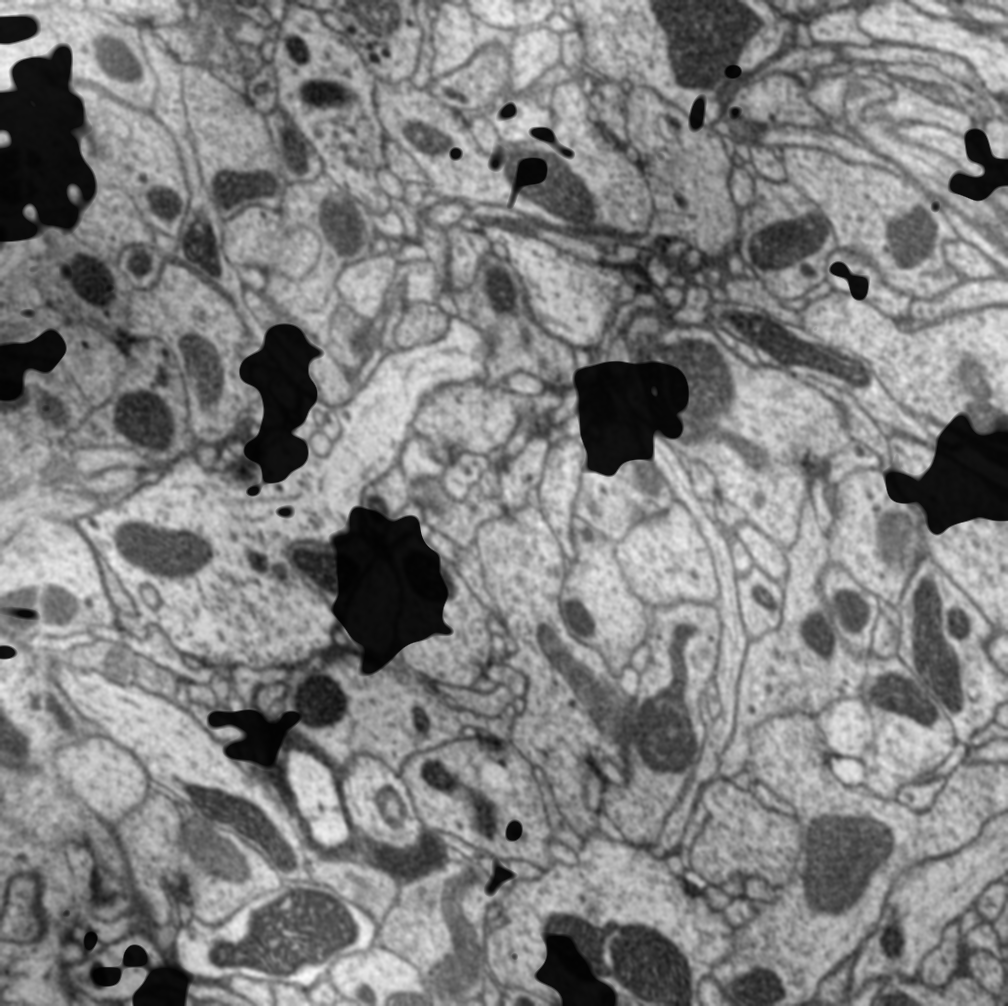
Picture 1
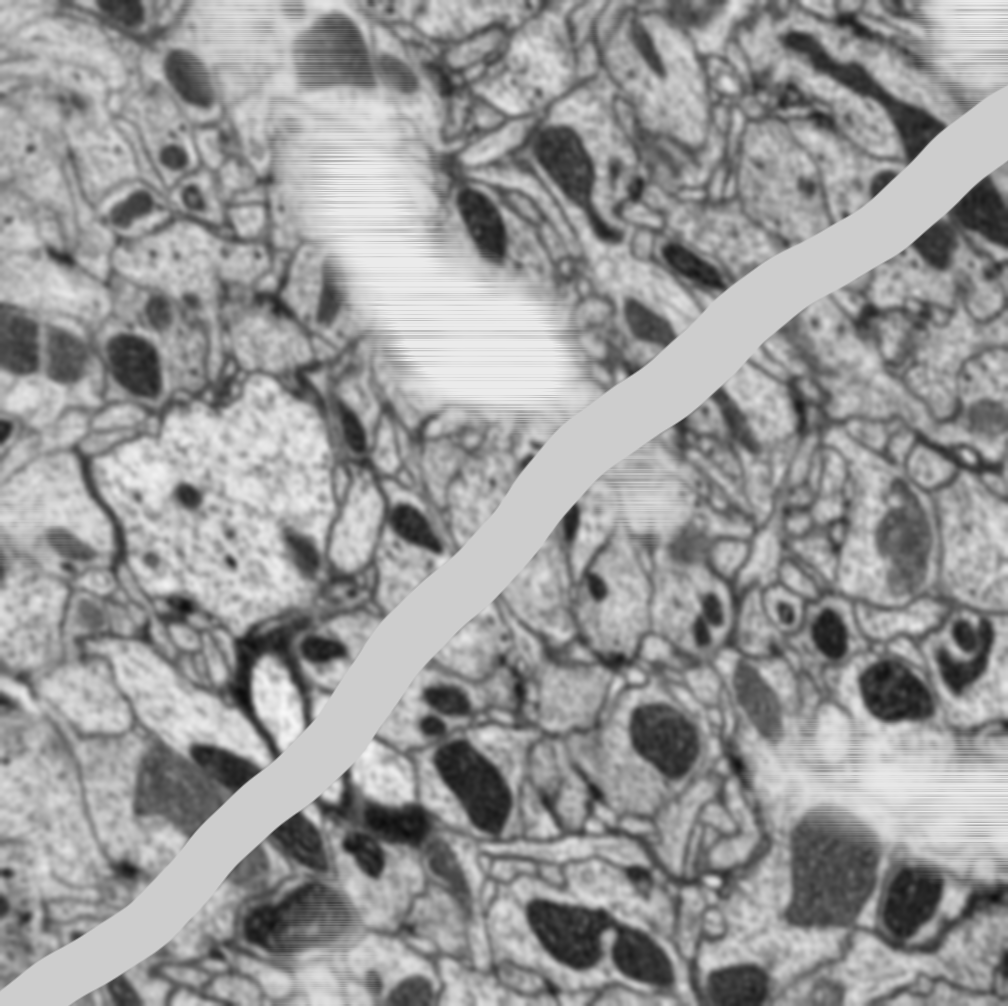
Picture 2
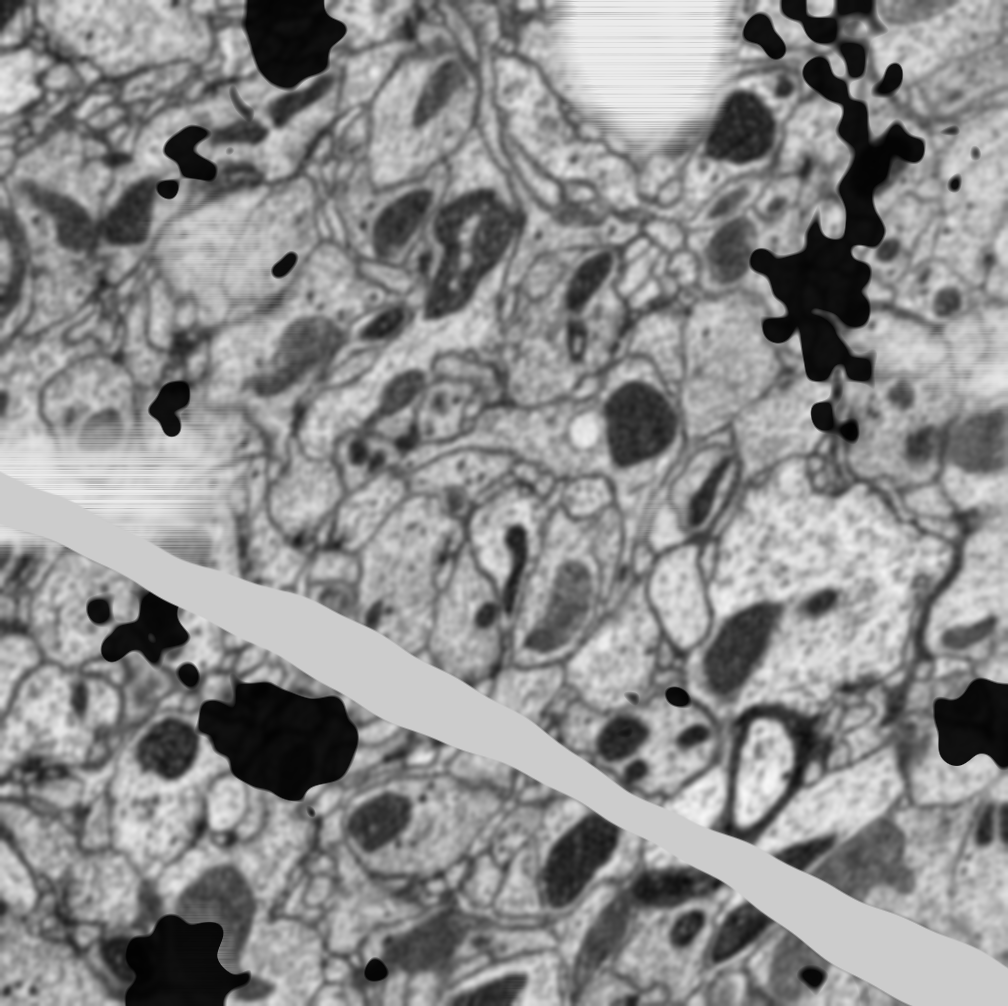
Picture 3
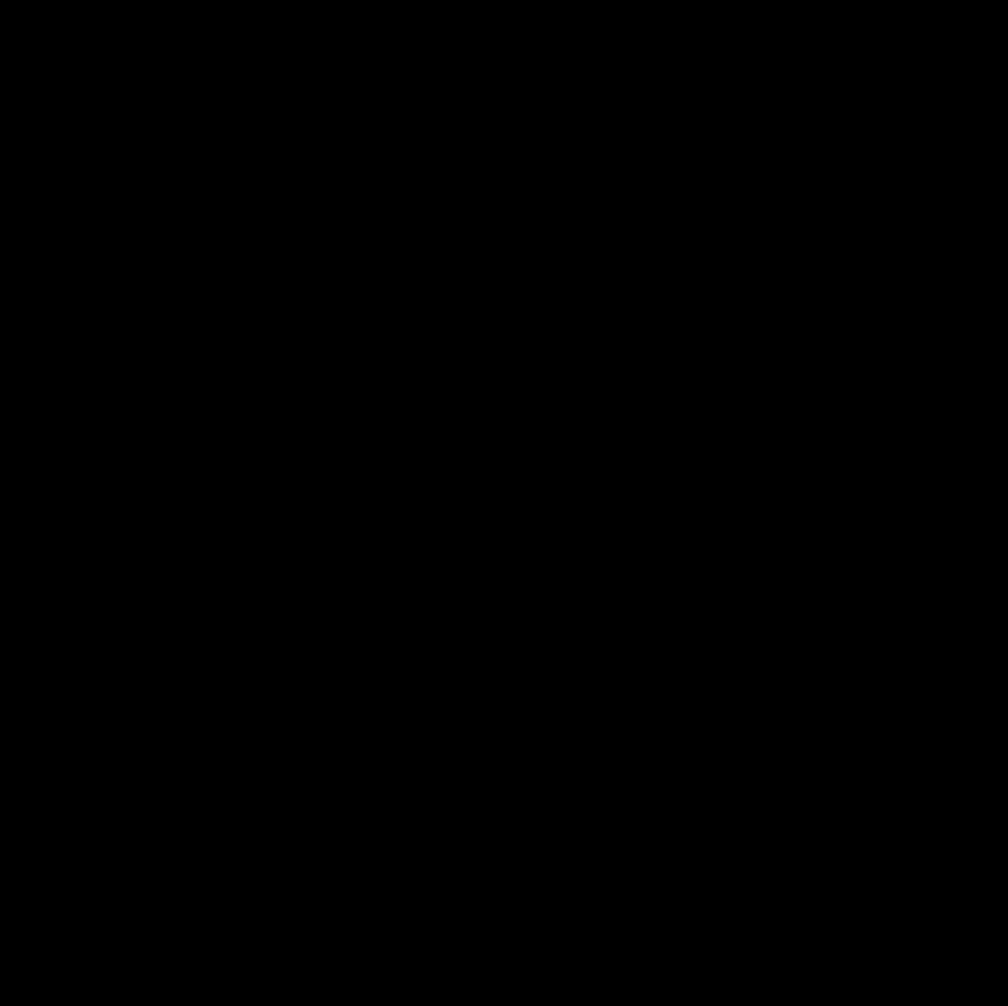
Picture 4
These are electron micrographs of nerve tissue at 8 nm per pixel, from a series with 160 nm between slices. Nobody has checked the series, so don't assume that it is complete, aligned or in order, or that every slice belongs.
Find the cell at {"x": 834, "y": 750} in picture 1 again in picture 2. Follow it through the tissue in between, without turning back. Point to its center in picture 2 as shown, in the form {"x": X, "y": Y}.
{"x": 834, "y": 734}

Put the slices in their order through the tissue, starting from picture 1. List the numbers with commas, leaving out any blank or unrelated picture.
1, 2, 3

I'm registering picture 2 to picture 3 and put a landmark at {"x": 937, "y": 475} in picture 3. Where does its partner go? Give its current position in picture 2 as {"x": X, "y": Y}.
{"x": 111, "y": 384}

